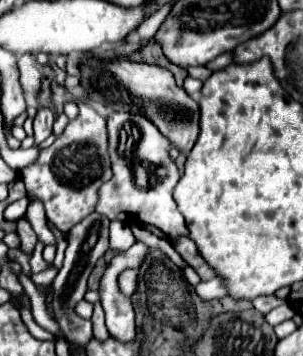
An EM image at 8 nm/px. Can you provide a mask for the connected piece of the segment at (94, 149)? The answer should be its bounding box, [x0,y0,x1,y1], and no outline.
[19,103,113,233]

